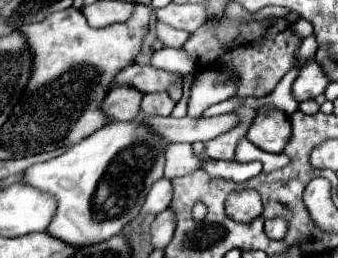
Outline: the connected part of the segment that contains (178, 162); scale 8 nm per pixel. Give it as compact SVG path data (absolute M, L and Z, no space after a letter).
M173 143L167 147L167 163L165 163L165 177L175 179L195 169L201 169L201 157L195 155L189 143Z

